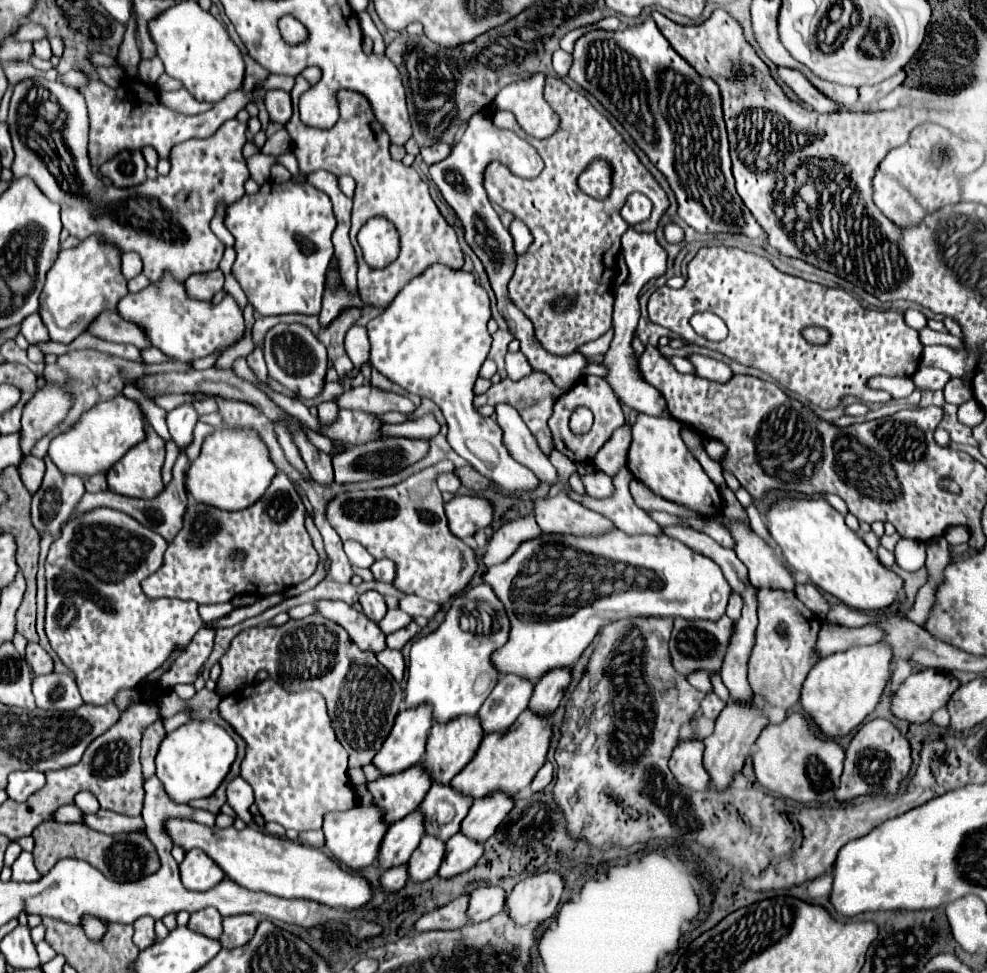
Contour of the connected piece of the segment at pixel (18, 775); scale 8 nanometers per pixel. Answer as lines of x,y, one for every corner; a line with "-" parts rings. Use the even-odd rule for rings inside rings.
26,770
26,772
14,772
8,778
8,786
6,786
6,794
10,800
14,802
26,802
26,798
30,794
34,794
34,790
38,790
38,786
42,786
44,774
36,772
36,770

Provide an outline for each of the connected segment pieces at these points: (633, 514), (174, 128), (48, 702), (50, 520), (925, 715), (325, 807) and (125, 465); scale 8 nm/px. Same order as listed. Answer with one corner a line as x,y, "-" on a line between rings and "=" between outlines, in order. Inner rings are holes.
622,466
622,470
612,478
612,484
614,484
614,494
608,496
608,498
590,498
586,494
578,494
570,488
568,482
562,484
562,492
572,498
574,502
582,504
584,508
588,510
594,510
602,516
606,516
608,520
612,520
612,524
616,528
620,528
622,532
626,534
662,534
660,532
660,526
648,518
648,514
638,508
632,500
632,494
628,490
628,484
632,480
632,472
=
90,80
90,84
82,88
82,94
86,96
88,112
90,112
88,155
94,168
98,168
102,162
110,160
114,154
122,150
140,150
144,146
154,146
162,158
168,158
170,150
176,144
190,138
208,138
210,134
214,134
214,130
218,130
218,126
222,126
222,122
236,118
240,110
244,110
250,102
254,102
254,92
238,90
234,94
228,94
222,102
214,104
204,114
184,116
180,112
162,106
154,90
134,80
128,80
128,84
122,84
118,90
108,88
100,80
-
132,100
136,100
136,104
-
144,100
148,102
148,106
-
140,102
142,102
142,110
140,116
136,116
=
70,674
34,676
32,692
40,710
74,710
82,704
78,686
=
44,456
46,476
40,490
32,496
32,522
36,530
56,536
72,516
78,498
82,498
84,482
76,474
62,474
50,456
=
932,668
916,672
906,682
902,682
892,696
892,712
902,720
922,724
930,720
936,710
948,704
958,686
960,682
952,674
=
266,678
222,698
220,714
234,726
234,730
248,744
240,776
252,786
256,806
266,822
276,822
286,828
294,828
296,832
320,830
324,814
342,812
356,806
354,788
346,776
348,754
332,730
322,694
314,690
288,692
272,678
=
146,426
146,440
140,442
138,446
130,448
108,472
106,472
106,482
108,482
108,490
114,492
114,494
120,494
120,496
128,496
128,498
144,498
144,500
150,500
154,496
158,496
162,490
164,490
164,484
162,484
162,476
160,476
160,470
162,470
162,464
164,464
164,456
166,456
166,450
164,450
164,442
160,438
156,438
154,430
150,426

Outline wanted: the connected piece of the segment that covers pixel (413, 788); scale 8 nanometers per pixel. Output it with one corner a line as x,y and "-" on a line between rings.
418,762
416,766
410,766
410,770
380,776
376,782
368,784
368,790
372,792
376,806
386,810
384,818
390,824
420,806
426,790
430,790
430,782
432,778
424,770
424,764

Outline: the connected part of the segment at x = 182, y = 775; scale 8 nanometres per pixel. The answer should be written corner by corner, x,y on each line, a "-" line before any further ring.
190,720
162,740
156,756
156,776
174,802
188,804
190,800
208,798
214,794
234,760
236,742
222,726
210,720

